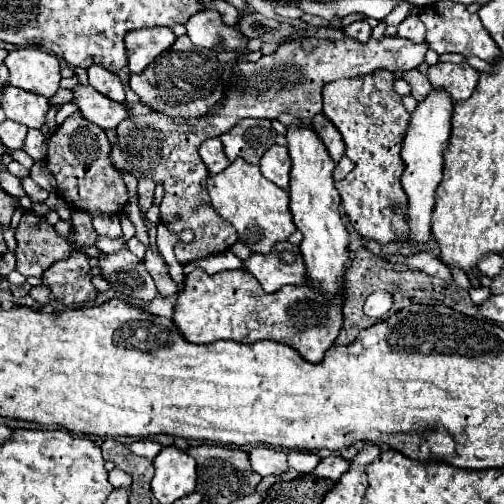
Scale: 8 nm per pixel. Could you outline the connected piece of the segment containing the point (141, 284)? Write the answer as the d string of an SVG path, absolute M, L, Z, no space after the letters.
M127 248L111 254L99 254L99 270L117 294L149 300L157 296L157 288L151 274L145 270L143 260Z

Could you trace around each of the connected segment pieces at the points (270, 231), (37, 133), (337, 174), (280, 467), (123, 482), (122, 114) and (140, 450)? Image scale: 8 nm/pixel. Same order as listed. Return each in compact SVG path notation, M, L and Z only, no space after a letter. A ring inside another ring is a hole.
M245 160L231 162L223 172L209 176L207 190L215 212L235 226L235 230L239 232L239 240L251 252L269 254L275 242L287 240L295 232L289 210L289 194L273 182L265 180L257 164L249 164Z
M29 130L23 150L37 162L45 158L45 150L47 150L47 138L41 134L41 130Z
M343 156L341 160L339 160L339 164L335 166L335 172L333 172L333 178L335 178L335 182L339 182L339 180L343 180L349 172L353 170L353 162L347 158L347 156Z
M257 446L257 448L249 448L247 454L249 454L251 468L261 476L271 476L271 474L279 476L287 470L287 456L283 450Z
M115 468L113 472L109 472L109 482L113 484L113 488L129 488L129 486L131 486L129 474L125 474L125 472L119 470L119 468Z
M77 84L73 88L73 102L77 104L79 112L83 114L83 118L87 118L89 122L97 124L99 128L107 130L107 128L117 128L117 124L127 118L127 110L125 104L117 104L101 94L97 94L97 90L93 90L93 86L83 86Z
M143 438L143 440L133 442L129 448L131 448L131 452L137 454L137 456L145 456L145 458L153 460L153 458L159 454L159 450L161 450L163 446L161 446L159 442L155 442L153 438Z

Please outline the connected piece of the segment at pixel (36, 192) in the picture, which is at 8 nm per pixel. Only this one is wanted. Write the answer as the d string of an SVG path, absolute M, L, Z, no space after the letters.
M27 176L27 178L23 178L21 182L23 182L23 188L25 188L27 196L31 198L31 202L45 202L45 198L49 196L49 192L47 192L47 190L43 190L43 188L39 188L39 186L29 178L29 176Z

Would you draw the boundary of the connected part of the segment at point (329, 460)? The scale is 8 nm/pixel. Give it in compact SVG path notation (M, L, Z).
M327 456L323 458L323 462L317 464L313 474L321 478L329 478L329 480L339 480L339 476L343 476L345 470L349 470L347 460L343 460L341 456Z

